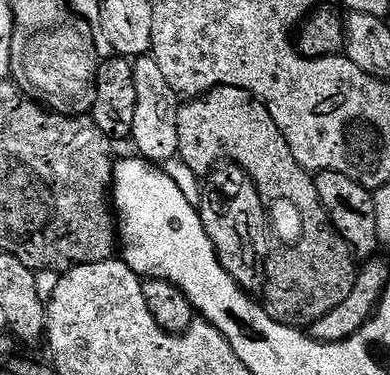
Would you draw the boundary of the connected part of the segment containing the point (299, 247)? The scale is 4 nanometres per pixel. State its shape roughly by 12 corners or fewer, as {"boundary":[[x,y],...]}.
{"boundary":[[260,98],[177,112],[178,158],[226,158],[280,242],[262,305],[307,328],[349,300],[356,255]]}

